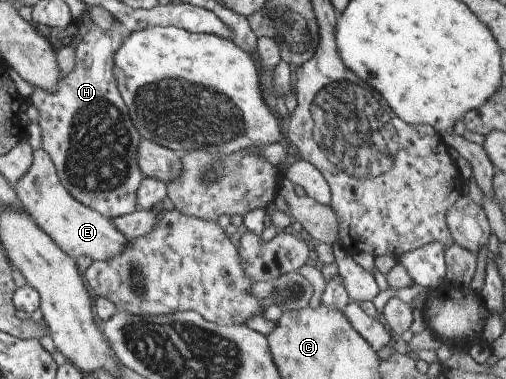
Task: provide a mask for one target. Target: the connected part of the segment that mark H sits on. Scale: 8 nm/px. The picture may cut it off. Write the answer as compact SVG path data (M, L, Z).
M113 19L110 30L87 31L83 37L75 39L74 67L59 79L56 91L33 88L29 99L25 100L38 110L36 121L40 128L41 148L50 156L60 185L76 201L110 219L138 209L135 193L144 177L137 164L137 145L142 137L130 119L113 74L113 55L121 46L123 33L120 23Z

